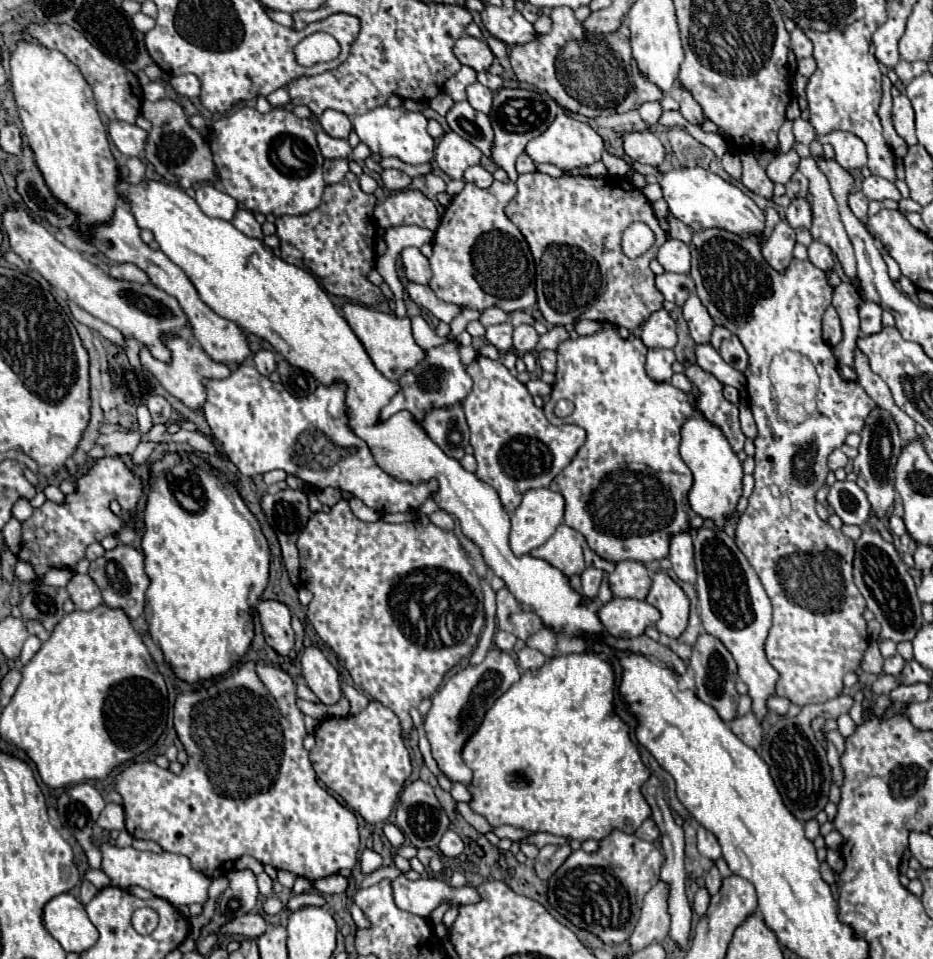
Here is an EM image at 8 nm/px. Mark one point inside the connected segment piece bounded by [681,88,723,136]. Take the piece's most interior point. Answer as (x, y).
(691, 111)

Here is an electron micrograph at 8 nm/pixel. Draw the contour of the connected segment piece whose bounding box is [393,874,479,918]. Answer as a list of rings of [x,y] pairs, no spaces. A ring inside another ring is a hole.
[[[403,874],[393,880],[395,904],[401,910],[413,912],[417,916],[429,918],[431,912],[441,904],[461,906],[475,904],[479,900],[475,886],[465,884],[463,888],[453,888],[441,880],[407,880]]]

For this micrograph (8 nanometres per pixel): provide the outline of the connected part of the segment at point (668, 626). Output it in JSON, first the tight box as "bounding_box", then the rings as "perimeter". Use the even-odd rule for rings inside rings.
{"bounding_box":[645,572,689,638],"perimeter":[[[657,572],[645,600],[661,612],[655,628],[669,638],[679,638],[689,618],[689,598],[685,592],[665,572]]]}

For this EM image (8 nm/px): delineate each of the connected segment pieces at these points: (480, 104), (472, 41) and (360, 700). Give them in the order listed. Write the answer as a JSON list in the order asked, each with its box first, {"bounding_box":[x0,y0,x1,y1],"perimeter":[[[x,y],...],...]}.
[{"bounding_box":[467,82,493,114],"perimeter":[[[479,82],[469,84],[469,86],[467,86],[467,102],[469,102],[475,110],[479,110],[479,112],[483,112],[483,114],[489,114],[491,104],[493,104],[493,92],[491,92],[489,88],[485,88],[483,84],[479,84]]]},{"bounding_box":[453,36,495,72],"perimeter":[[[461,36],[455,42],[453,52],[455,52],[455,56],[461,64],[465,64],[465,66],[469,66],[477,72],[487,70],[491,66],[491,62],[495,60],[489,46],[483,40],[477,40],[477,38],[471,38],[471,36]]]},{"bounding_box":[341,684,369,716],"perimeter":[[[341,684],[341,692],[351,702],[351,716],[359,714],[369,704],[369,698],[365,694],[361,694],[359,690],[355,690],[353,686],[349,686],[349,684]]]}]

